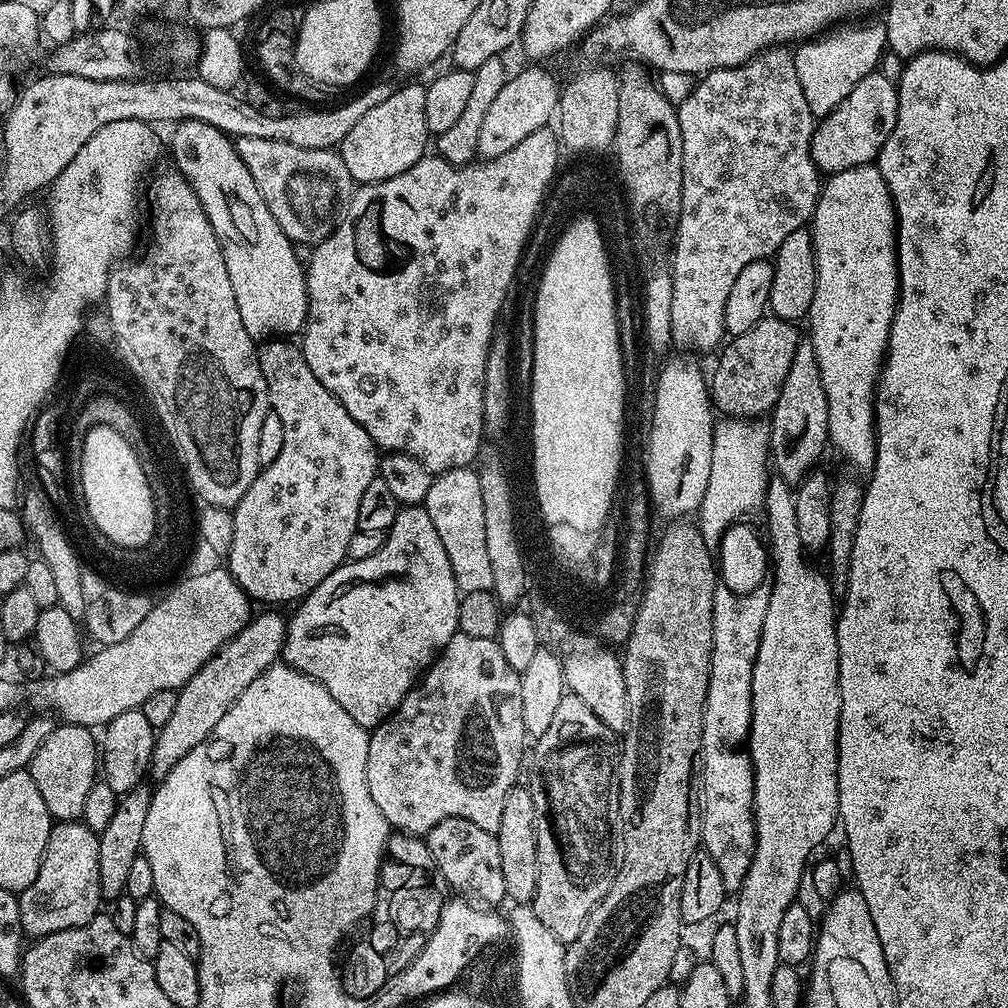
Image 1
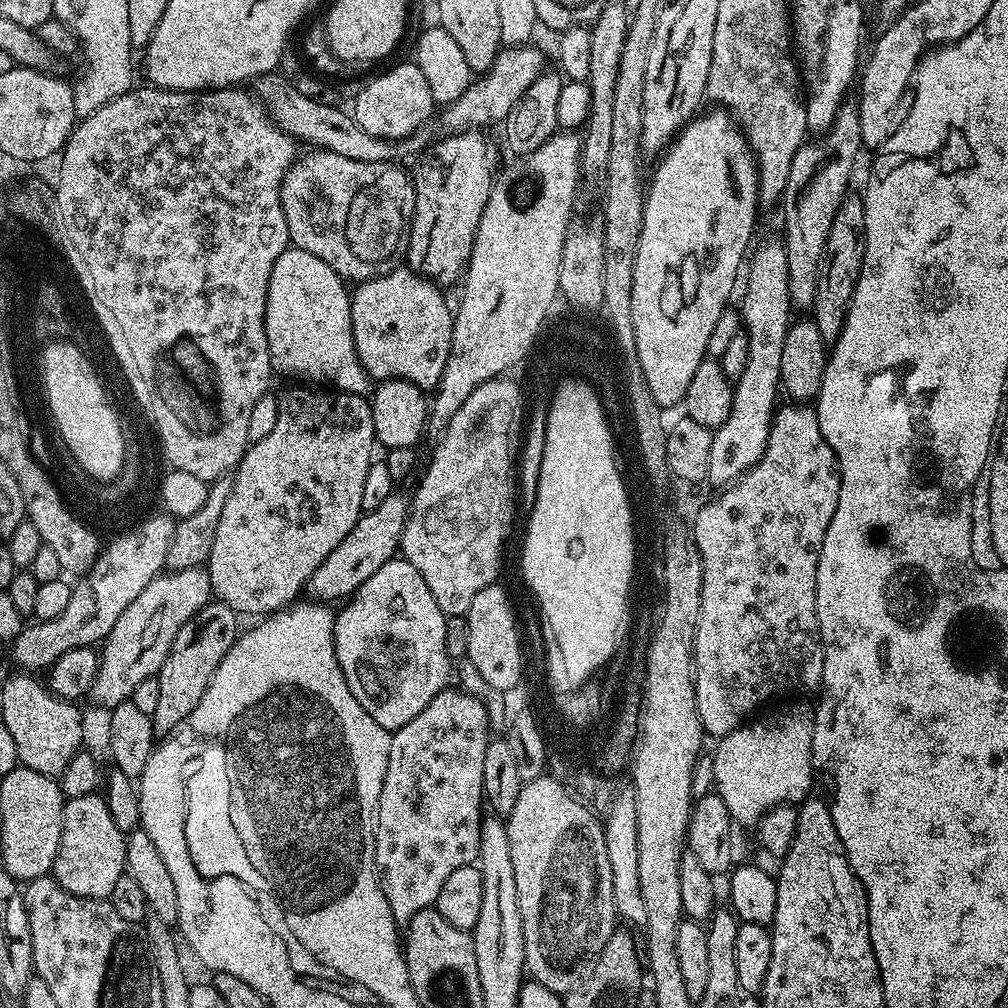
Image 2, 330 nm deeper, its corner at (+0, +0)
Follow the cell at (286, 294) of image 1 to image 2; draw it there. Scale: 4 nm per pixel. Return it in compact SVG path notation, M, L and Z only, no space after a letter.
M289 246L284 251L275 263L275 270L271 274L264 329L268 339L273 373L280 375L281 372L284 376L297 376L300 379L297 381L311 382L316 386L331 386L333 389L349 394L364 394L369 391L370 377L360 364L354 344L352 297L349 285L333 268L326 266L322 258L314 258L314 254L295 246Z

